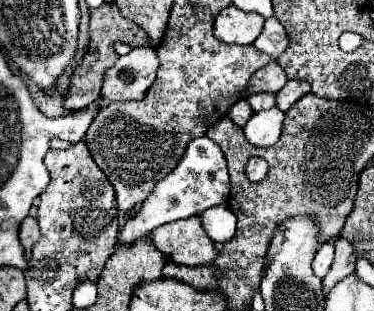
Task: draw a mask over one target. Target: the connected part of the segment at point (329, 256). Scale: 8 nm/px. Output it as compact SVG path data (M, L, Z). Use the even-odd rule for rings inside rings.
M323 243L323 245L319 247L313 263L311 263L313 273L315 273L319 279L323 279L323 277L327 275L327 271L329 271L331 263L333 263L333 245L331 245L331 243Z

